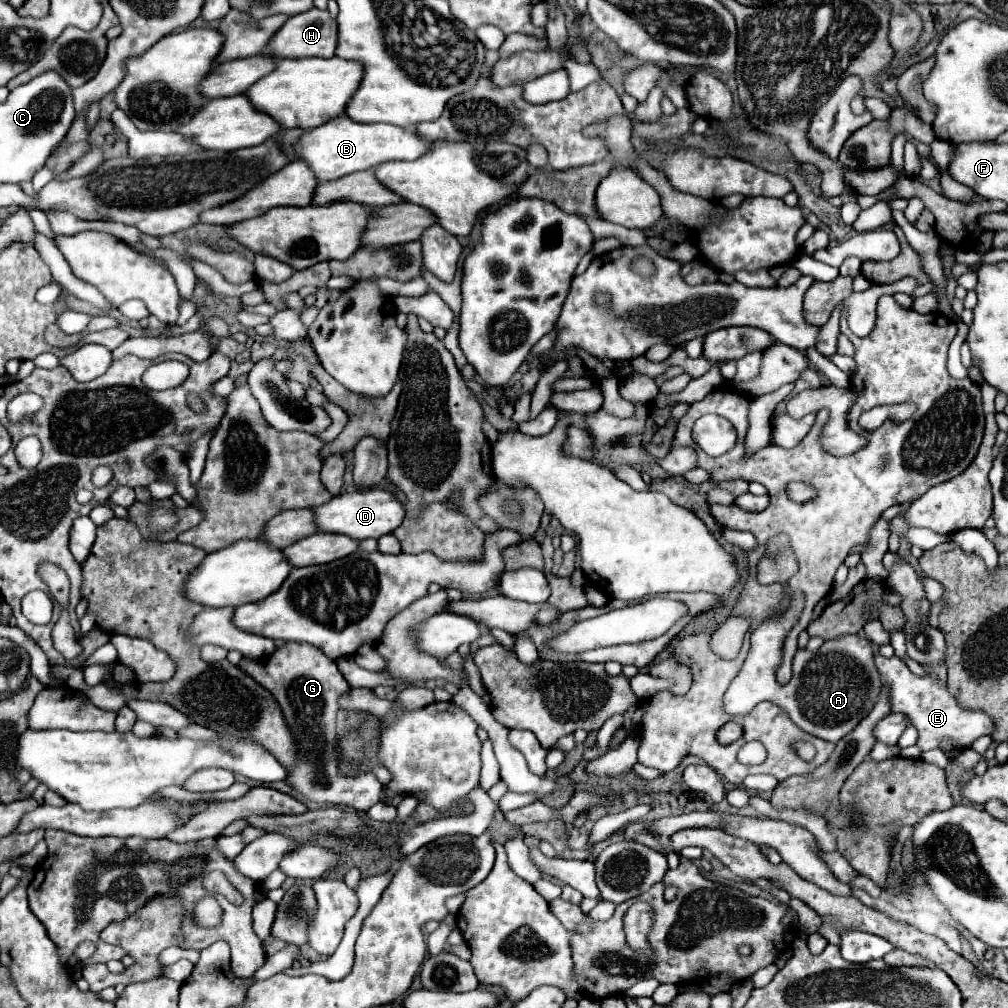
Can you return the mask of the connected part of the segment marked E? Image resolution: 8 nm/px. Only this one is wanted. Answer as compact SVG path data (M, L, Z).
M876 655L876 669L882 677L882 685L888 689L892 713L904 713L912 721L912 725L918 729L916 745L922 751L940 749L942 739L950 739L954 747L966 749L974 743L974 739L992 733L994 729L992 719L984 711L974 711L958 705L956 697L948 691L946 683L942 683L938 677L934 675L918 677L898 657L886 659L882 655Z

